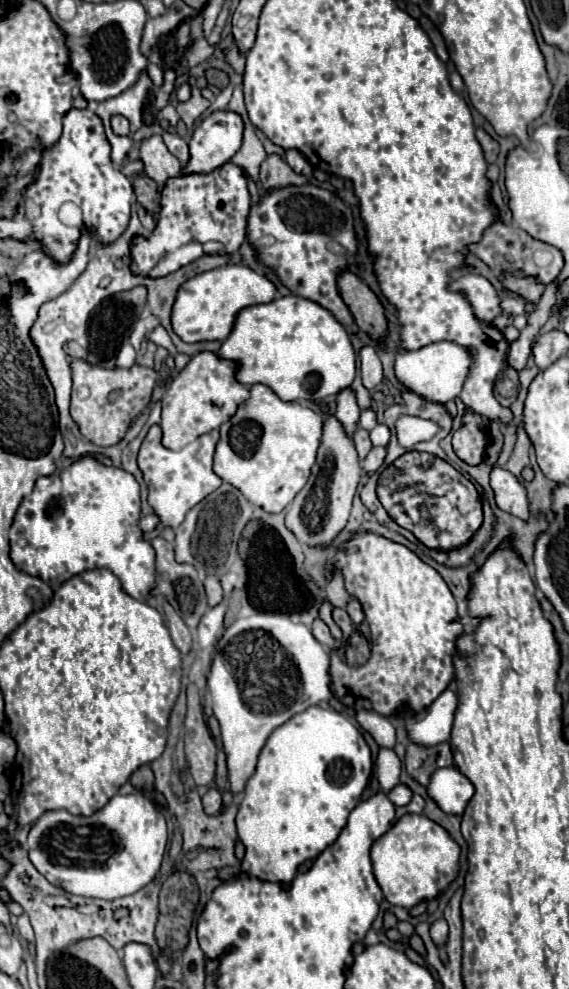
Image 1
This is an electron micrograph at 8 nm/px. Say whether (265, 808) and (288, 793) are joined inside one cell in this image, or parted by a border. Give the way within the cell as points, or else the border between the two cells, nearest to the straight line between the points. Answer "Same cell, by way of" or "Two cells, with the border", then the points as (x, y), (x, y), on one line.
Same cell, by way of (274, 798)

